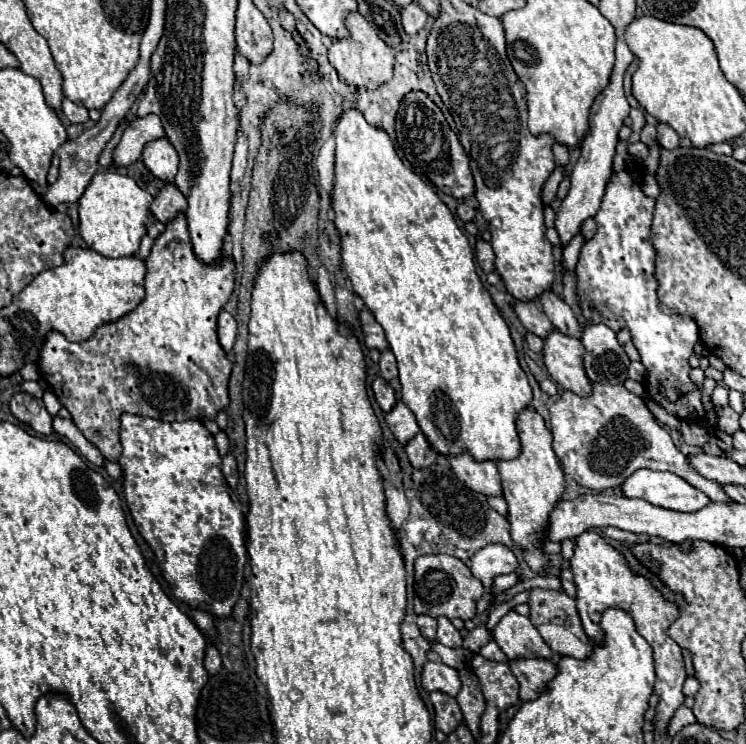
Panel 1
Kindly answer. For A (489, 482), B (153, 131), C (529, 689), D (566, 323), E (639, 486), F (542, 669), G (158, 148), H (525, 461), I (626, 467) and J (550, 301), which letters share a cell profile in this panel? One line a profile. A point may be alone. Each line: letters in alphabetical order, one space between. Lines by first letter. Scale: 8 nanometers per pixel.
A
B
C F
D J
E
G
H
I

